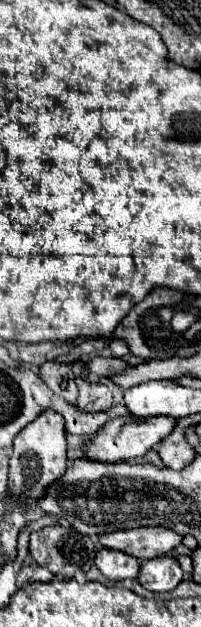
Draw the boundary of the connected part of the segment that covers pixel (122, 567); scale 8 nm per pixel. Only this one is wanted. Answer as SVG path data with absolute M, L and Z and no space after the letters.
M100 549L96 553L96 567L102 571L104 577L112 579L112 581L120 581L120 579L134 579L138 575L140 563L136 557L130 557L122 551L114 551L114 549Z

